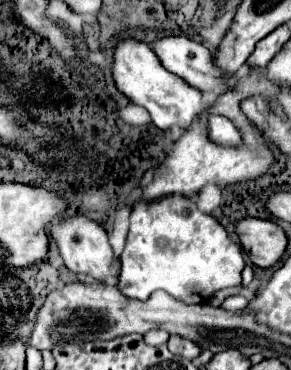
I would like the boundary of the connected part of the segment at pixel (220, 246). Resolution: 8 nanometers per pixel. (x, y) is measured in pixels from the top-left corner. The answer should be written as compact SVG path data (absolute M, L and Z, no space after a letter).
M170 194L170 196L156 198L156 200L138 198L132 204L130 232L128 232L126 248L120 256L120 264L122 264L122 272L120 272L118 290L124 296L136 298L136 300L148 300L152 292L166 290L176 300L182 300L188 304L206 302L214 292L222 288L240 286L242 284L240 272L246 266L242 248L230 240L224 226L214 216L200 212L198 206L182 194Z

